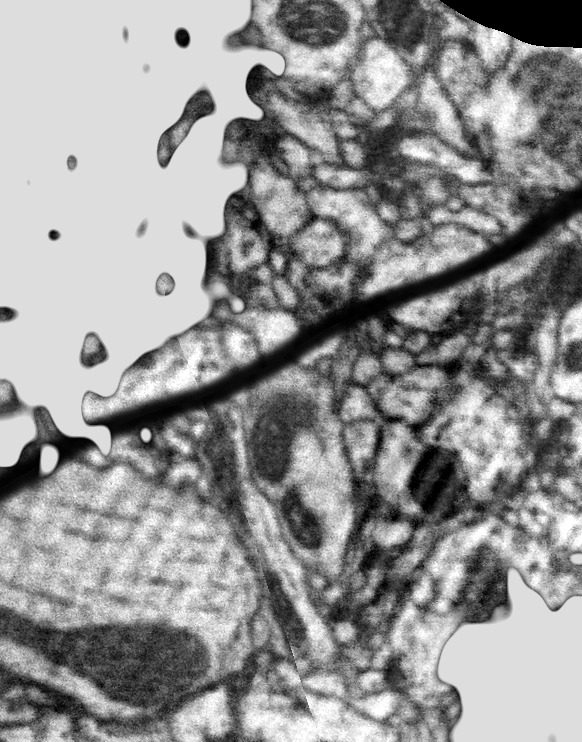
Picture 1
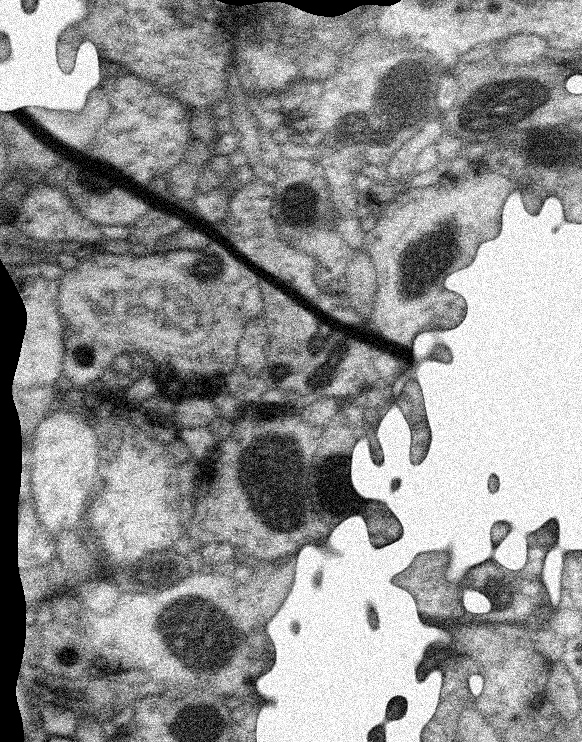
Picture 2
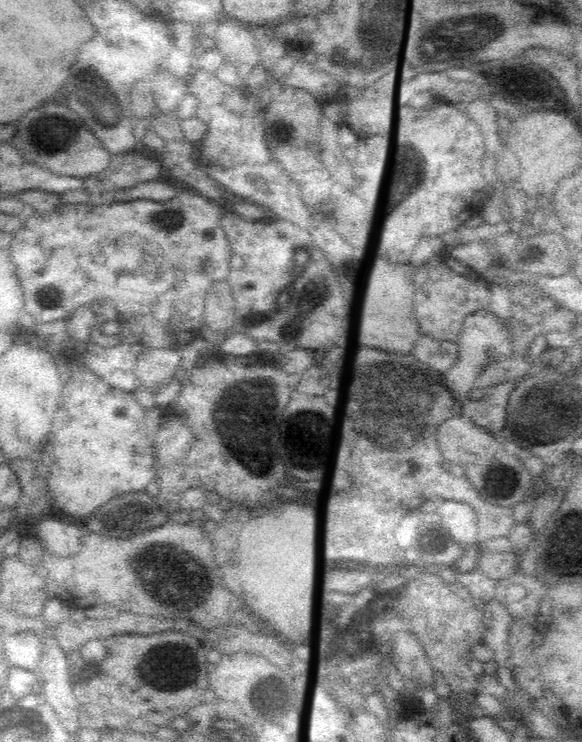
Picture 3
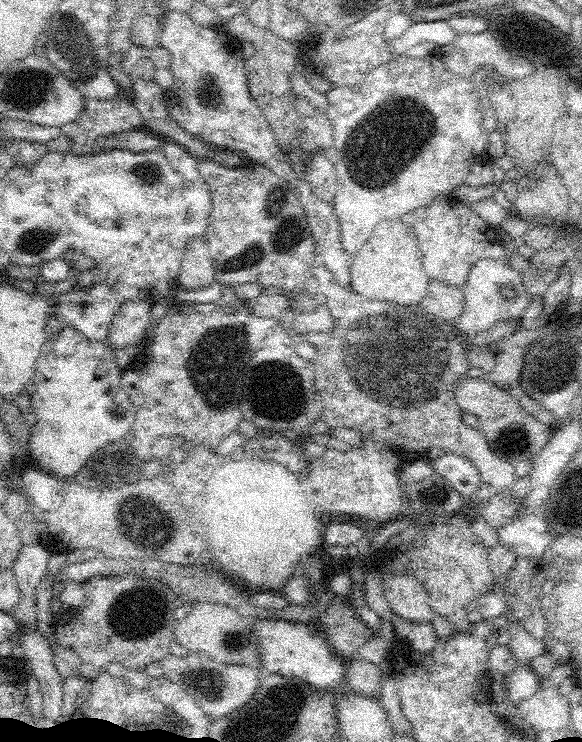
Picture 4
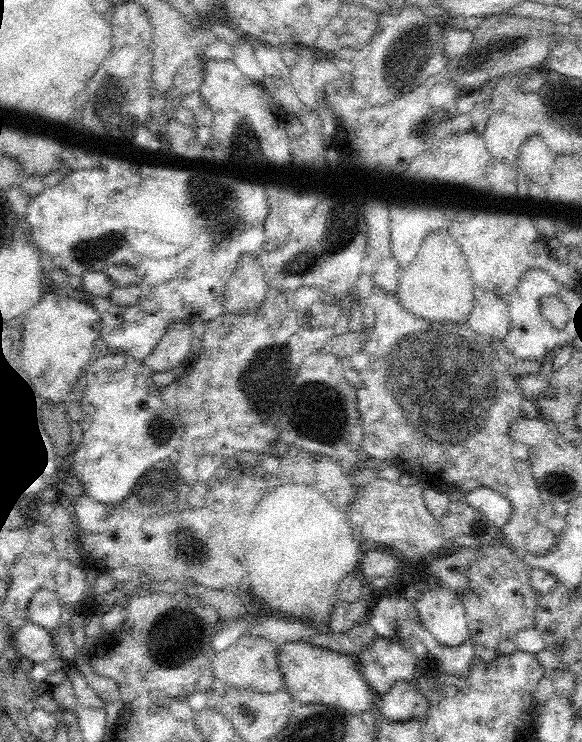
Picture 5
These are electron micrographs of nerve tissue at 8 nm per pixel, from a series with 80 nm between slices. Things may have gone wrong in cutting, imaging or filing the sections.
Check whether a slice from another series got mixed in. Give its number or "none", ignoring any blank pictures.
1

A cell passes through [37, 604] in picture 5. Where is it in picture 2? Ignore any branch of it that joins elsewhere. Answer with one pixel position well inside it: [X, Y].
[57, 722]

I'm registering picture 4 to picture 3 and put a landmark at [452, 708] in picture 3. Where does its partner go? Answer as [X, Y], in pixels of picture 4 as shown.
[456, 659]

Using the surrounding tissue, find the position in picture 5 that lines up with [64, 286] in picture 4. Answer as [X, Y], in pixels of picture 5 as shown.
[112, 301]

